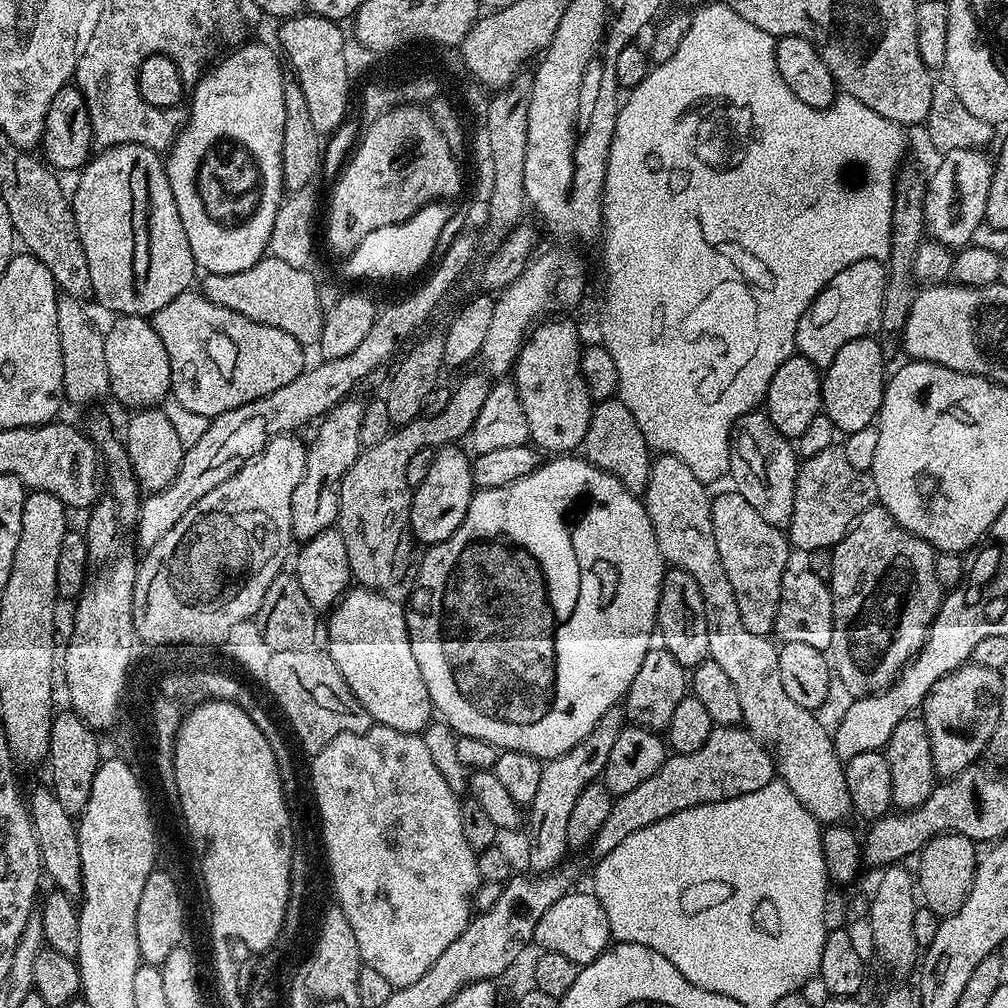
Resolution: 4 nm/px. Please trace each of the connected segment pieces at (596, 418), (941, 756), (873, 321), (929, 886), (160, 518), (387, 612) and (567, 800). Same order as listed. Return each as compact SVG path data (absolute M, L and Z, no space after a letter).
M618 398L604 400L593 407L590 424L586 426L586 438L582 445L583 459L595 468L601 468L606 474L618 478L622 486L640 494L648 485L652 469L653 453L650 451L642 430L638 430L638 422L634 422L634 414L626 410L626 406Z
M969 662L934 682L922 705L922 719L930 734L930 754L937 777L951 778L969 771L975 765L972 763L985 755L999 717L1000 672Z
M859 260L846 266L846 270L838 270L838 274L834 274L834 278L830 278L828 285L814 298L806 314L802 314L796 330L796 352L823 370L830 362L834 362L834 354L838 354L838 350L842 350L846 342L854 342L854 338L876 334L882 319L888 271L889 269L879 260Z
M941 832L918 853L918 896L923 907L934 910L941 918L953 915L966 902L978 863L977 841L963 836L961 832Z
M271 392L262 398L254 398L254 402L246 402L234 410L226 410L222 414L211 417L208 429L194 446L185 451L181 468L177 476L165 488L153 491L143 497L140 505L140 523L138 525L138 544L141 549L153 548L164 537L166 530L173 528L214 486L222 486L226 478L230 478L243 464L253 460L268 442L275 436L285 435L282 423L282 396L280 392Z
M359 586L345 592L327 617L326 651L376 724L420 734L433 723L432 699L410 646L405 609L392 598Z
M566 750L566 754L558 754L553 760L542 763L542 779L534 794L534 802L530 805L526 816L526 828L532 831L532 841L528 844L528 864L533 873L543 874L559 869L565 863L564 855L570 852L566 842L566 829L570 822L570 814L578 803L578 797L586 786L597 783L603 777L604 768L590 754L574 754Z

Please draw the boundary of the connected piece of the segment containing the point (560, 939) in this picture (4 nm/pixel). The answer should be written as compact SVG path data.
M570 890L546 910L546 914L539 919L538 926L535 927L533 941L540 944L543 951L563 954L583 966L597 960L607 951L612 939L606 910L602 909L595 893L576 891Z

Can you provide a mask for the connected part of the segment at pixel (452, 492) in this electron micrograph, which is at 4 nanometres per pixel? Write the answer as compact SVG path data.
M445 446L432 457L430 471L426 478L412 492L412 509L410 510L410 531L417 541L424 546L441 544L466 518L466 510L474 495L472 483L472 466L469 457L459 452L459 447Z

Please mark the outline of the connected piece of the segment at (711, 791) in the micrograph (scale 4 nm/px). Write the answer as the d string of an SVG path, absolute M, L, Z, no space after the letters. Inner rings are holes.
M740 726L735 728L713 727L710 738L706 738L706 742L702 742L702 747L694 750L694 754L669 755L658 770L658 774L646 778L646 782L642 782L642 786L630 790L630 794L622 794L613 799L610 814L606 818L606 822L602 822L602 830L598 830L595 840L590 845L591 851L596 851L597 857L610 854L610 850L614 850L614 846L618 846L618 842L630 838L630 834L634 834L634 830L642 830L662 818L670 818L687 808L722 802L735 796L750 794L754 790L762 790L762 786L769 784L773 778L773 757L770 755L769 749L765 748L751 732Z

